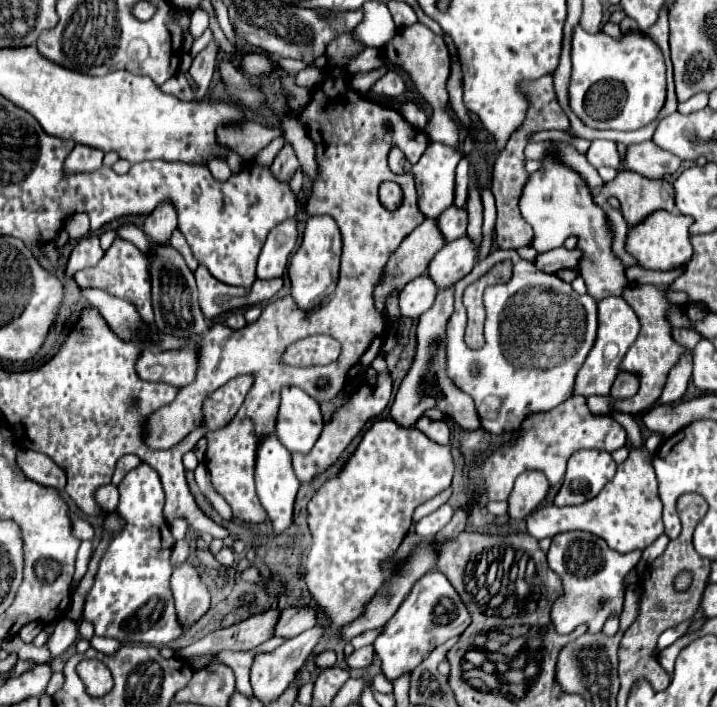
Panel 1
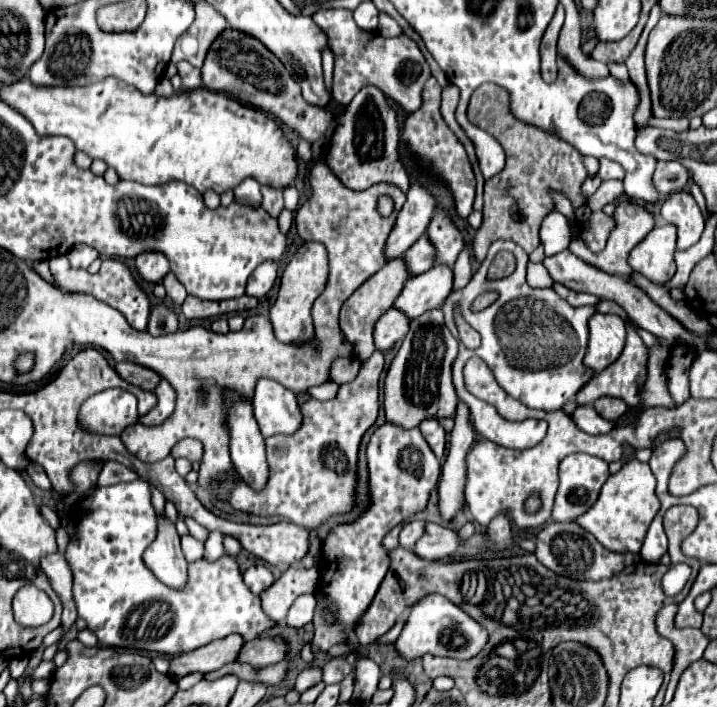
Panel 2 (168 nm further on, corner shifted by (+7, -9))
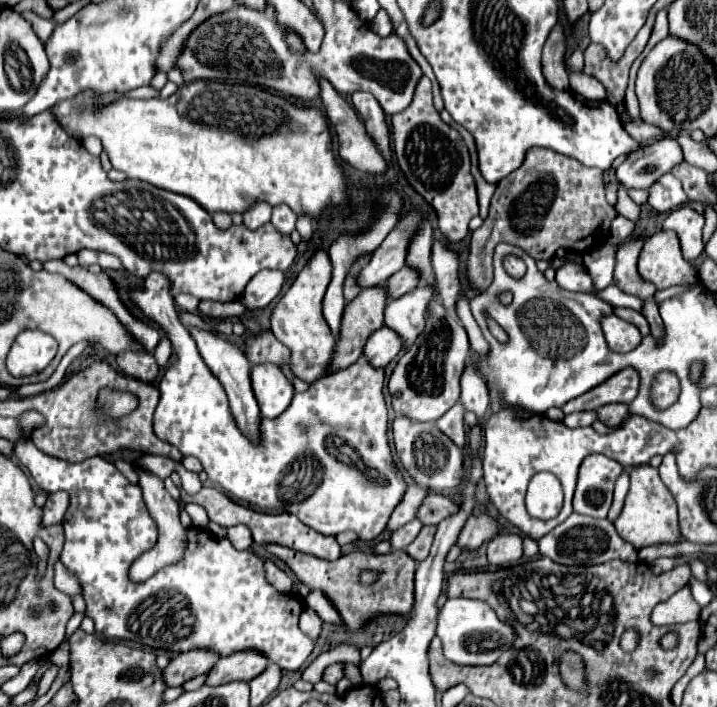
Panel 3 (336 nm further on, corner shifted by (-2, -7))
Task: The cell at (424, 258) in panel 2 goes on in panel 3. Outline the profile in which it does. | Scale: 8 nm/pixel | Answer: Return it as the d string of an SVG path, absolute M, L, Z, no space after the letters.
M403 267L401 271L397 271L393 277L389 277L389 281L385 283L385 291L387 291L387 299L399 299L405 293L413 291L419 283L419 273L411 267Z

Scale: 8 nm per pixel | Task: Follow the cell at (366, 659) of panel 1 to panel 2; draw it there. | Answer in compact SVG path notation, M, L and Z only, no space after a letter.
M336 657L330 659L322 671L324 671L324 683L330 685L330 683L340 683L352 671L352 665L348 665L344 657Z

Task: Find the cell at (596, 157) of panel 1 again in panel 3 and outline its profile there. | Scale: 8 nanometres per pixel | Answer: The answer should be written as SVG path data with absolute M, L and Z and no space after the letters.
M675 137L645 147L645 151L631 153L623 165L615 169L619 183L629 189L649 189L659 177L671 173L683 161L683 149Z

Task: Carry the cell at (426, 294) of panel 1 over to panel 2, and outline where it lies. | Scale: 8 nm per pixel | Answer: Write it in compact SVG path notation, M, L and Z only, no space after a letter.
M388 309L376 323L374 329L374 341L376 341L376 349L384 351L394 347L398 341L404 339L404 335L408 333L410 327L410 319L404 315L404 311L394 311Z

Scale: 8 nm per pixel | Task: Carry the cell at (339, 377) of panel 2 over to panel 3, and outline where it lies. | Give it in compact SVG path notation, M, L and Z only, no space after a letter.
M317 251L311 257L311 261L305 265L305 269L297 275L289 291L283 295L283 299L279 299L271 315L273 335L291 351L289 369L293 377L303 379L307 383L313 383L325 375L327 363L331 361L335 351L335 339L329 333L329 325L325 325L325 319L321 313L321 301L329 285L329 277L331 277L329 255L325 251Z

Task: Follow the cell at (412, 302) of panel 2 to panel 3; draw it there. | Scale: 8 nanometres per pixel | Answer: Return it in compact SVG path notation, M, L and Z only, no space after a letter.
M419 285L417 289L413 289L413 293L407 293L405 297L387 303L385 325L401 337L403 347L409 347L423 333L425 309L431 295L433 289L429 289L427 285Z

